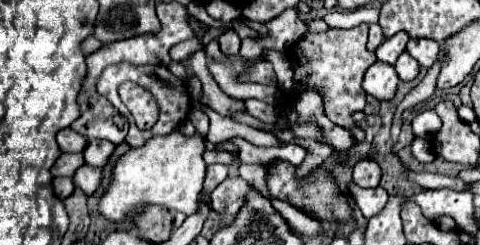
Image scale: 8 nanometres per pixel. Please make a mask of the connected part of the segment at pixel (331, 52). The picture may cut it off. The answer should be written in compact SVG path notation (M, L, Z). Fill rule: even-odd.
M361 23L353 29L327 29L325 33L305 33L299 37L299 41L293 45L295 57L291 59L291 49L287 53L295 75L293 75L293 87L289 93L281 93L281 101L279 101L279 109L291 107L295 103L297 97L291 97L291 93L299 95L305 89L315 89L323 103L325 103L325 115L329 117L329 121L333 121L335 125L347 129L355 143L361 143L365 139L365 133L357 127L357 123L353 121L353 113L355 111L363 111L367 101L367 93L361 87L363 75L367 71L367 67L371 67L377 57L375 53L369 53L365 43L367 43L367 31L369 25Z

